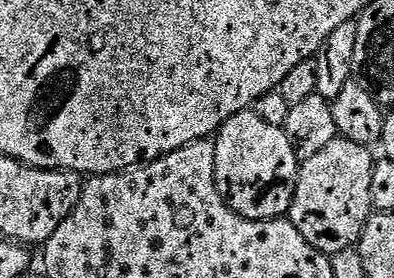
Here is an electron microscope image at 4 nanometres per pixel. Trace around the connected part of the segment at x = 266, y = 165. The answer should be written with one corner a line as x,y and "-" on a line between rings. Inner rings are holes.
254,109
242,110
233,115
219,127
214,135
215,144
215,183
227,206
243,218
267,222
270,218
282,218
290,211
291,201
295,195
295,185
299,179
301,159
295,155
293,144
282,125
274,126
266,122

